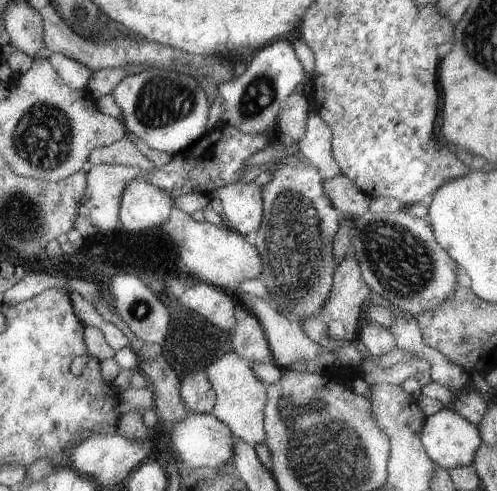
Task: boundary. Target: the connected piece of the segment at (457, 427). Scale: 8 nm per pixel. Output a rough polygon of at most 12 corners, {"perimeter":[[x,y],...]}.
{"perimeter":[[443,406],[419,438],[435,466],[469,468],[477,426]]}

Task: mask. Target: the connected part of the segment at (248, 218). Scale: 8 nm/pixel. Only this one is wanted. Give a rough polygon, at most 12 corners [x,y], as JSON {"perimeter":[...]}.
{"perimeter":[[227,184],[209,198],[221,202],[227,230],[249,234],[261,226],[263,188]]}

